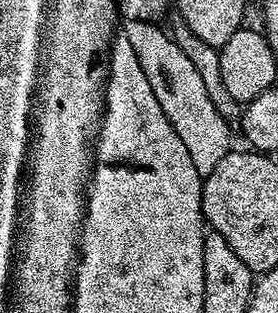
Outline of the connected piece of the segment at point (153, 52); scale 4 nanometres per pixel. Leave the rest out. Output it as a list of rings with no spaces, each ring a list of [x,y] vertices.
[[[125,20],[123,31],[127,42],[131,42],[131,50],[135,50],[135,58],[139,58],[139,66],[143,66],[143,74],[147,74],[147,82],[151,82],[151,90],[155,90],[159,106],[163,106],[163,114],[167,114],[171,126],[175,126],[175,134],[179,134],[183,146],[187,146],[187,154],[191,154],[195,170],[199,170],[204,178],[231,150],[231,124],[215,110],[194,63],[161,26],[157,22]]]

